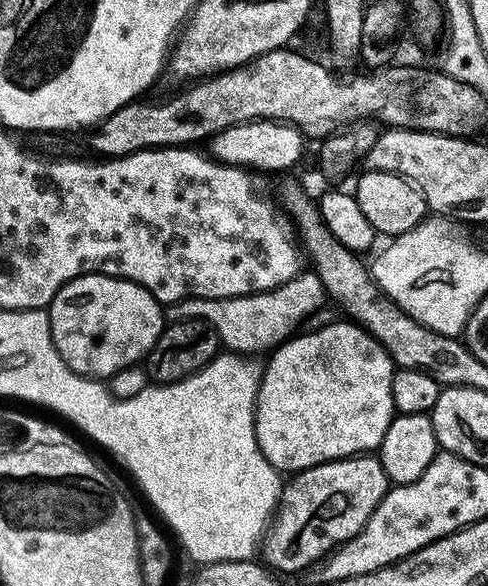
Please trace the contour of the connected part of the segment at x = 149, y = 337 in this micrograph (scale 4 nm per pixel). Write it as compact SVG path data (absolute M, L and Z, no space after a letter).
M82 274L65 283L49 303L49 317L51 339L65 364L69 364L71 370L96 380L116 374L123 366L136 365L140 359L150 354L155 341L159 339L159 331L165 325L160 302L144 286L127 282L124 278L111 278L108 274Z

